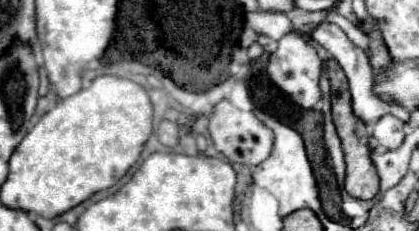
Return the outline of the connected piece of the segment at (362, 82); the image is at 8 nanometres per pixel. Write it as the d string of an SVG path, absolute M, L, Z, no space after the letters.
M317 23L317 25L313 27L313 31L311 31L311 37L313 37L321 47L325 47L325 49L331 53L331 57L341 65L341 69L345 71L345 75L347 75L347 79L349 79L351 97L353 97L353 111L355 111L355 115L357 115L359 119L363 119L365 123L371 123L371 121L377 121L379 117L391 113L391 107L389 107L385 101L381 101L381 99L373 93L373 69L371 69L371 65L369 65L369 61L367 61L367 55L363 53L363 49L359 49L357 45L353 45L353 43L347 39L347 35L345 35L345 31L343 31L341 27L337 27L337 25L333 25L333 23Z

